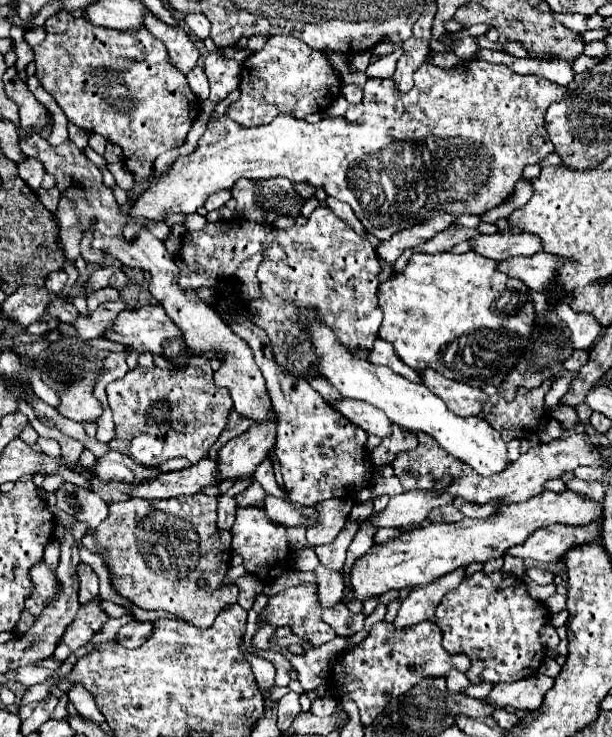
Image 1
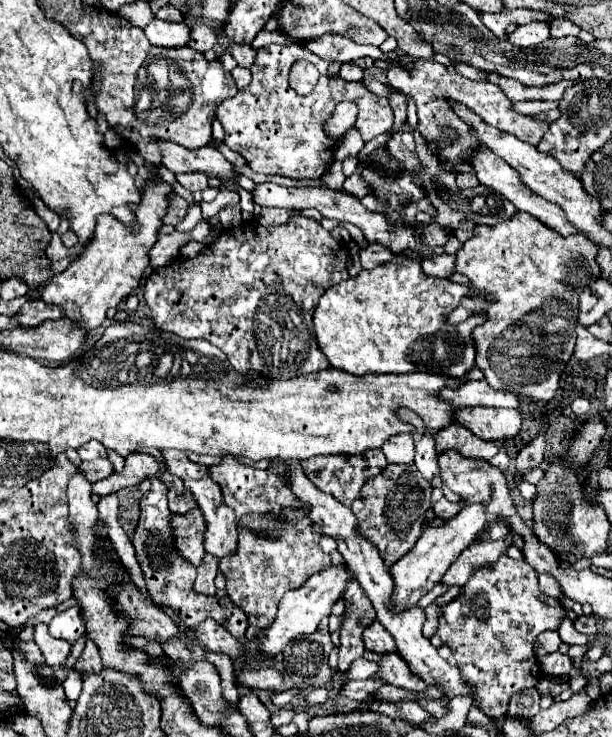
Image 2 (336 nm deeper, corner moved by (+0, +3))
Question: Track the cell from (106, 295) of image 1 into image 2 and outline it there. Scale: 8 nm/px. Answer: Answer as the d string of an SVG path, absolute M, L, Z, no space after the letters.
M33 300L33 302L29 302L17 310L15 320L19 322L19 326L31 328L31 326L45 322L47 318L63 318L63 314L59 310L61 308L57 308L57 306L49 306L41 300Z

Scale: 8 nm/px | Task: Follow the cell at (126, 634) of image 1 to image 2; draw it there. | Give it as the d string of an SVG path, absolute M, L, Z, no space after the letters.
M87 640L87 646L85 646L83 654L81 654L81 662L75 664L75 670L79 674L99 674L99 670L103 670L101 658L99 658L99 650L91 642L93 640Z

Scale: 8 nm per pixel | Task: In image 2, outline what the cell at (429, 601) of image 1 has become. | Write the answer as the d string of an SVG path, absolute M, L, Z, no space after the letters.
M377 620L363 630L361 638L363 638L365 648L371 652L383 654L387 650L395 650L395 640L391 638L391 634L387 634L387 630L383 630L383 626Z

